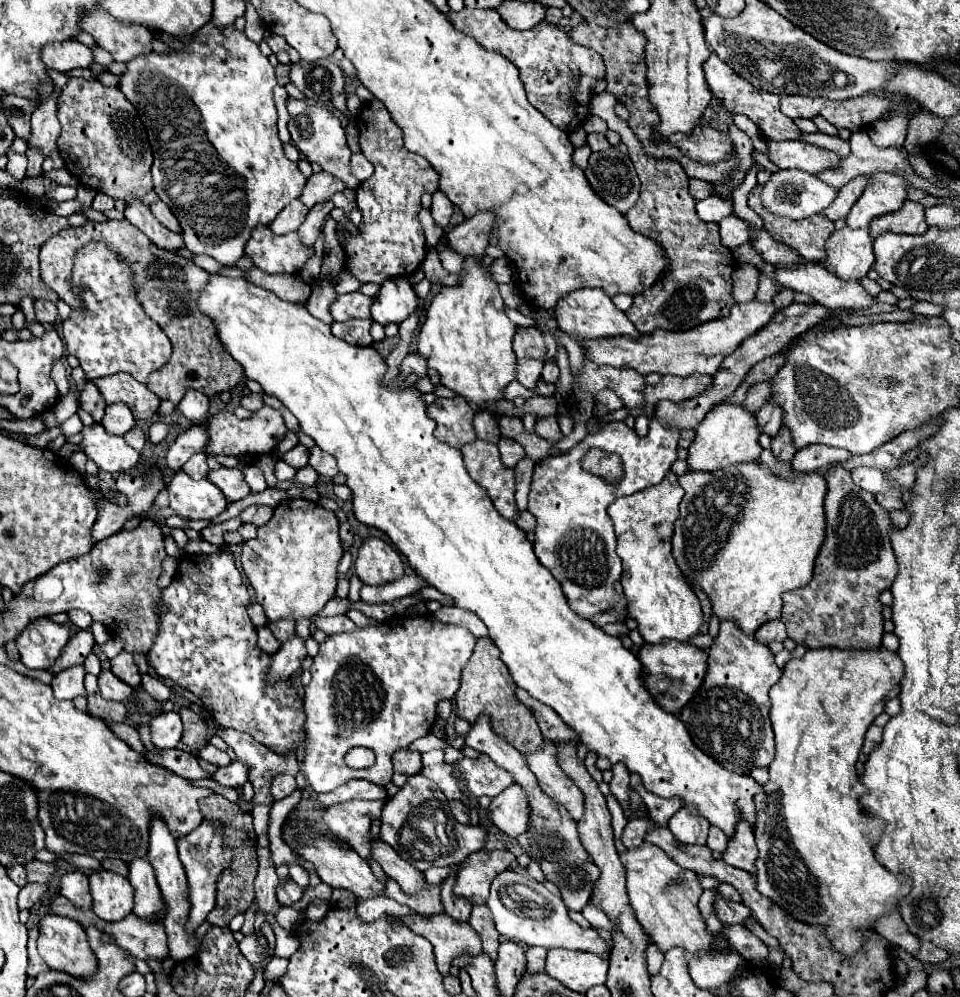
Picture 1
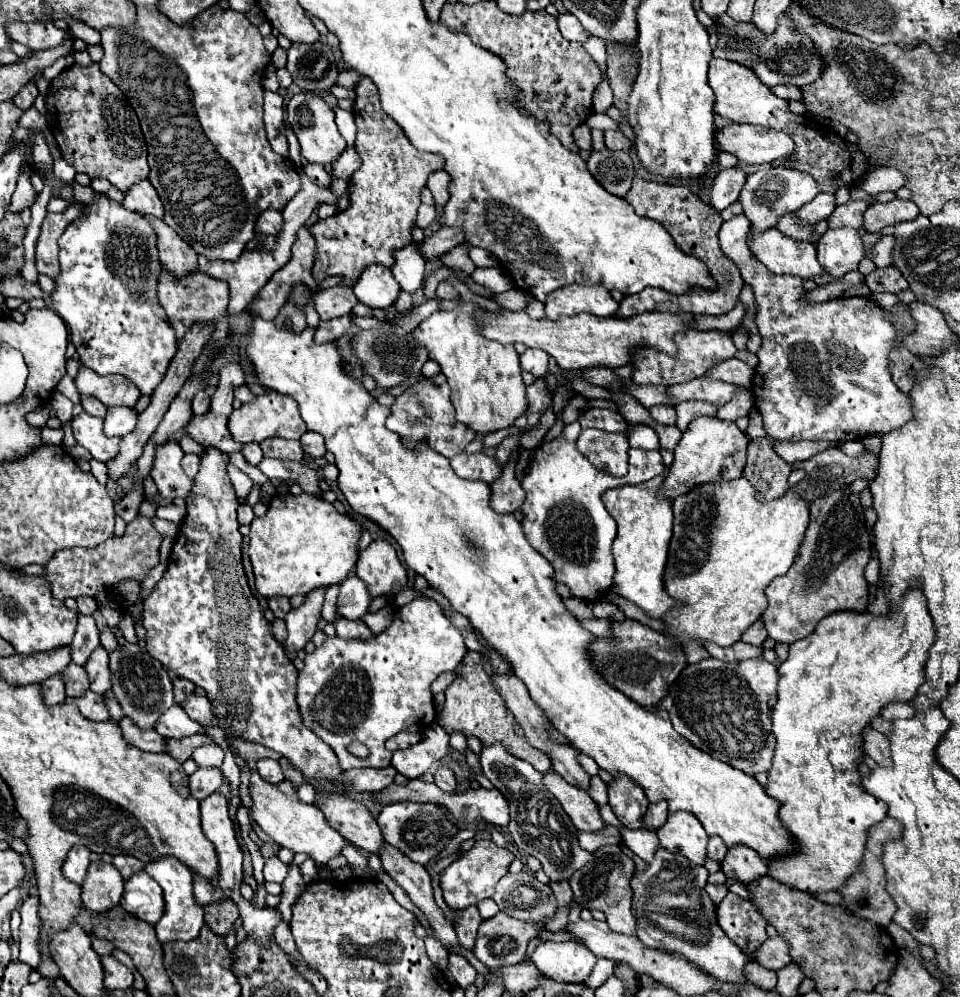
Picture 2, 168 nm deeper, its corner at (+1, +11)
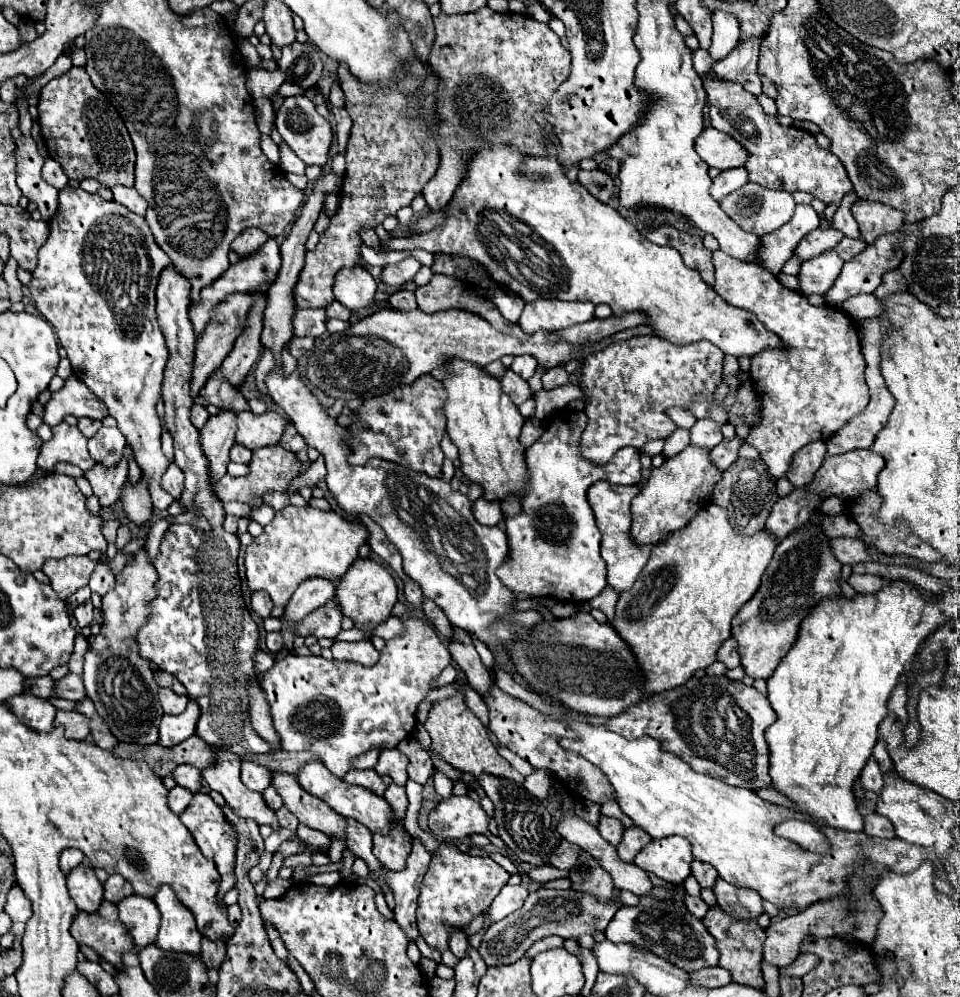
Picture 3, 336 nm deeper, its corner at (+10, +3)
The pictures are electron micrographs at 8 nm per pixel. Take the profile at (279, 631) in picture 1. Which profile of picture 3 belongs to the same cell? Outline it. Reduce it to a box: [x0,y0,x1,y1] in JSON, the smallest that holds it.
[252,593,274,619]

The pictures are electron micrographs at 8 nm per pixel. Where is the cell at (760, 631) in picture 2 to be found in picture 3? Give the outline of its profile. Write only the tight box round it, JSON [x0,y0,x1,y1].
[718,637,740,669]

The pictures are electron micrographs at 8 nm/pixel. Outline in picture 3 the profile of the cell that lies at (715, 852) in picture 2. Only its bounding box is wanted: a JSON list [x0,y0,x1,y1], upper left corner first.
[692,861,718,887]

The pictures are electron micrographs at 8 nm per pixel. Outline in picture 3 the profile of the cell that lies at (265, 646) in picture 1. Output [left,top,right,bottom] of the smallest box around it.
[266,633,284,653]

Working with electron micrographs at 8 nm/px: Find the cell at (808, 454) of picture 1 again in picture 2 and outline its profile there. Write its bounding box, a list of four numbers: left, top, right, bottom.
[773,441,831,465]

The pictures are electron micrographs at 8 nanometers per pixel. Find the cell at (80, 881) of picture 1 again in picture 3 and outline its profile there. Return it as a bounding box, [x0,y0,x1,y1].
[60,849,84,875]

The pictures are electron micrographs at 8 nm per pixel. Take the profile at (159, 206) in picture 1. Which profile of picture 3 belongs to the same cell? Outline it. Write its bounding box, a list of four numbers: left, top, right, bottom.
[112,185,148,217]

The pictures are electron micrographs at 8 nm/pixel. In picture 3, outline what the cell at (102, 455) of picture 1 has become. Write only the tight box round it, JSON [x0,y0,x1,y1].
[38,423,96,471]

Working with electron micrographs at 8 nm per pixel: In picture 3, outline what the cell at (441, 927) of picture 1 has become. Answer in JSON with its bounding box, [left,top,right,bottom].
[478,889,620,967]

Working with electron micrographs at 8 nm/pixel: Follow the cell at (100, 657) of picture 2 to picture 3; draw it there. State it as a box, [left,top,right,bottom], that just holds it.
[56,673,86,701]

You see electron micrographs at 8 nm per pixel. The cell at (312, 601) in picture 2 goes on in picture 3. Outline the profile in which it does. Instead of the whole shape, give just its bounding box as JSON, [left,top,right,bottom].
[282,577,336,649]

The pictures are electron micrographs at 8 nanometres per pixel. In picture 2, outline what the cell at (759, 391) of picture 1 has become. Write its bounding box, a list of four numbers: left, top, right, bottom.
[715,391,753,421]

